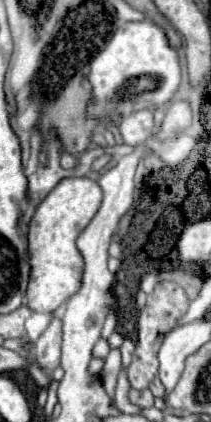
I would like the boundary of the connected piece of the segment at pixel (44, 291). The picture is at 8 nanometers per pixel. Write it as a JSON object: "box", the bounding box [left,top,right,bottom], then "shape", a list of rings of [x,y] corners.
{"box":[27,178,103,312],"shape":[[[63,178],[37,206],[27,232],[29,252],[29,286],[27,306],[33,312],[55,312],[69,296],[79,288],[79,276],[83,274],[83,258],[77,250],[77,236],[91,222],[103,200],[101,188],[91,178]]]}

